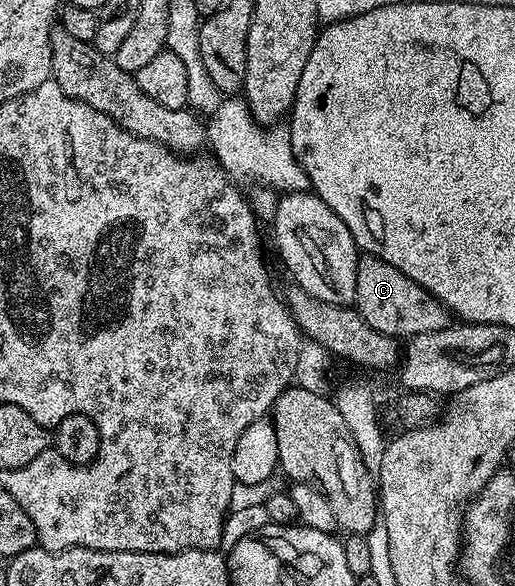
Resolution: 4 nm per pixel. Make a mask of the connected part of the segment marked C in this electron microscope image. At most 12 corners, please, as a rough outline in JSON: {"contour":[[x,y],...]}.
{"contour":[[363,253],[353,305],[376,332],[409,340],[451,325],[416,280]]}

